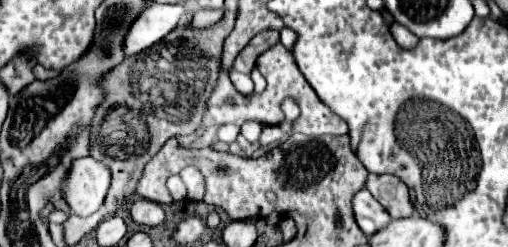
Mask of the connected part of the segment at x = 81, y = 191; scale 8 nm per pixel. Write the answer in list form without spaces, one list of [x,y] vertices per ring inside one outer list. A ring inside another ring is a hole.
[[[94,157],[76,159],[64,187],[64,199],[68,201],[70,211],[80,217],[98,211],[108,195],[110,181],[112,171],[102,161],[96,161]]]

